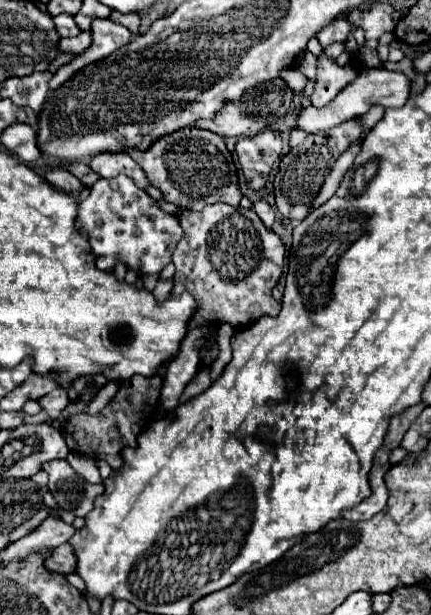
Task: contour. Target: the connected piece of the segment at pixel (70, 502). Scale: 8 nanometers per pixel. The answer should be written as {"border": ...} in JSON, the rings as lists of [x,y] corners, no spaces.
{"border":[[[67,460],[45,462],[43,470],[49,474],[49,490],[57,504],[75,516],[87,516],[93,510],[93,500],[103,492],[103,484],[91,484],[79,476]]]}

